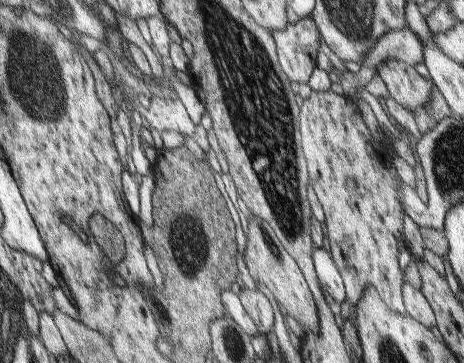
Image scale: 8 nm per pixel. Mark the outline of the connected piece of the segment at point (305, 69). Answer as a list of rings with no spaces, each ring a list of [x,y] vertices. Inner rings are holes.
[[[309,16],[300,18],[295,24],[286,23],[283,30],[270,32],[279,66],[291,82],[307,84],[313,72],[315,52],[319,50],[319,34],[315,25]]]

